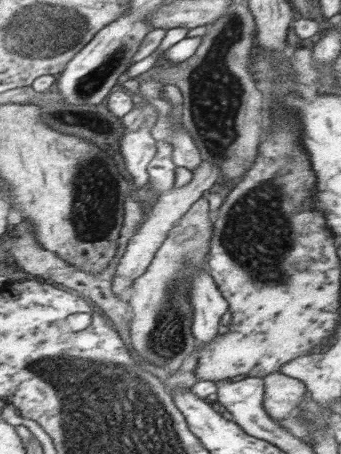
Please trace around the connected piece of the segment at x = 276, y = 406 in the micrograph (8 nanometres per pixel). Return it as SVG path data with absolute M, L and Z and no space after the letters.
M283 372L266 374L263 406L274 420L283 420L295 413L295 410L306 394L306 386L298 378Z

